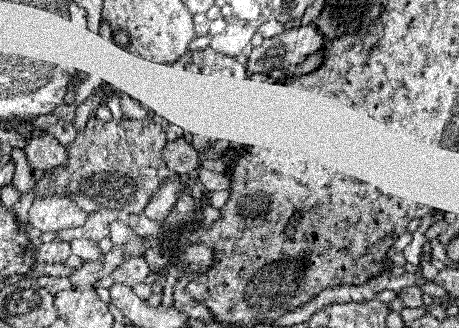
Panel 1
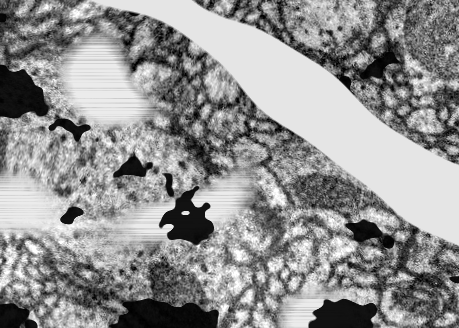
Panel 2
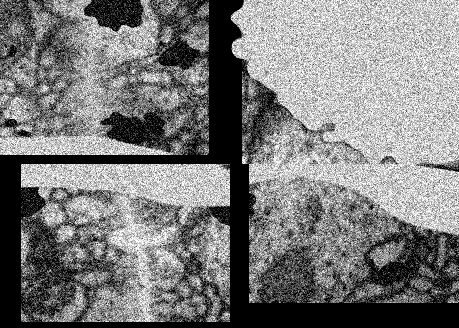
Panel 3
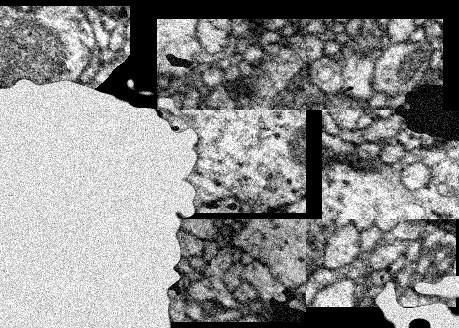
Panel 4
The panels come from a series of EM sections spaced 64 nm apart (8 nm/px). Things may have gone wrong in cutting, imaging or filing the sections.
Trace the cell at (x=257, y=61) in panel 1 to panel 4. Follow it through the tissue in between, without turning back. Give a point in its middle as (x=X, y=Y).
(x=402, y=67)

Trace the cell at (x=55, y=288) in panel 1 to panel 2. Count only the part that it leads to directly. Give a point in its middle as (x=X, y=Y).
(x=403, y=275)

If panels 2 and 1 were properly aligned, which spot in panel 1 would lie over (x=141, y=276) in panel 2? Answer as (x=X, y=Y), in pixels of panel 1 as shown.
(x=299, y=274)

